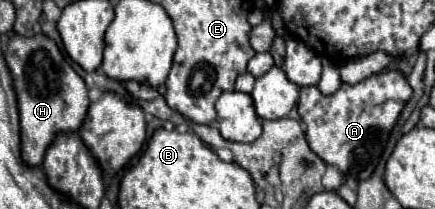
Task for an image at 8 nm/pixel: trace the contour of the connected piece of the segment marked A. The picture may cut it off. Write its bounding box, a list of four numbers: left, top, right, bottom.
[298,70,412,180]

